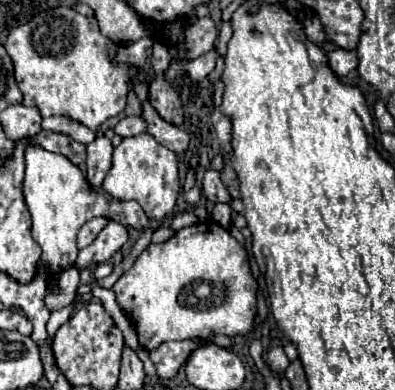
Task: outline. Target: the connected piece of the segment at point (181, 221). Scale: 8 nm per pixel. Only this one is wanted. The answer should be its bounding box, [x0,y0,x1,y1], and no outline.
[173,211,198,232]

